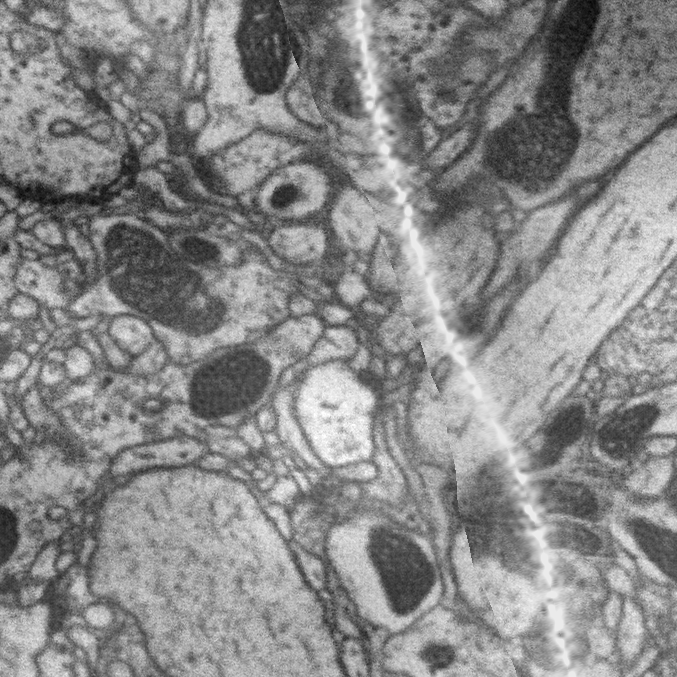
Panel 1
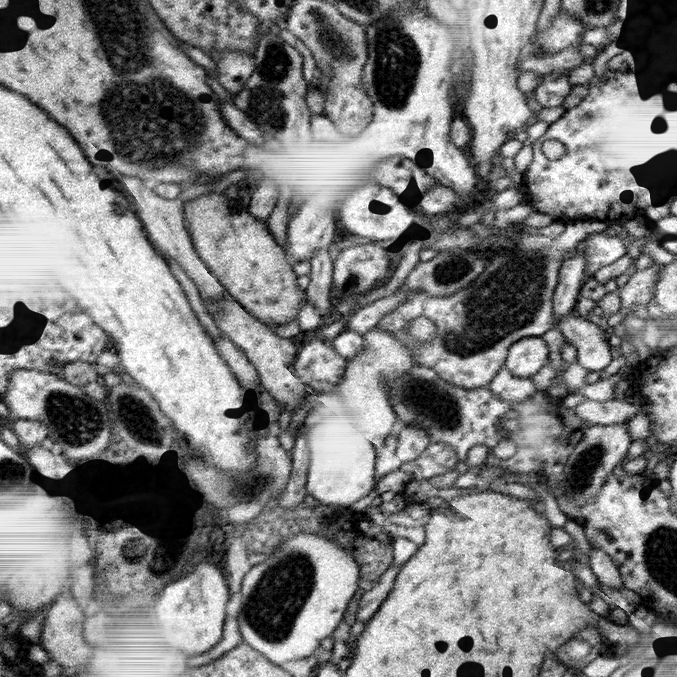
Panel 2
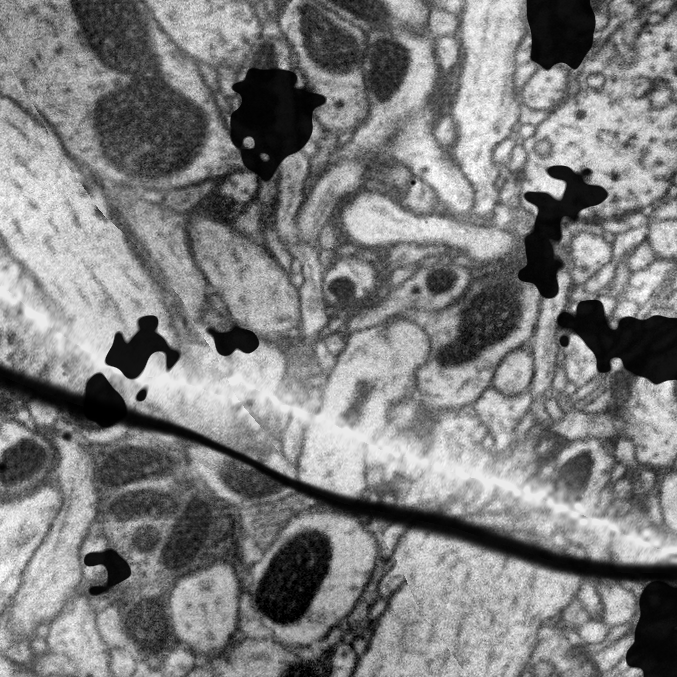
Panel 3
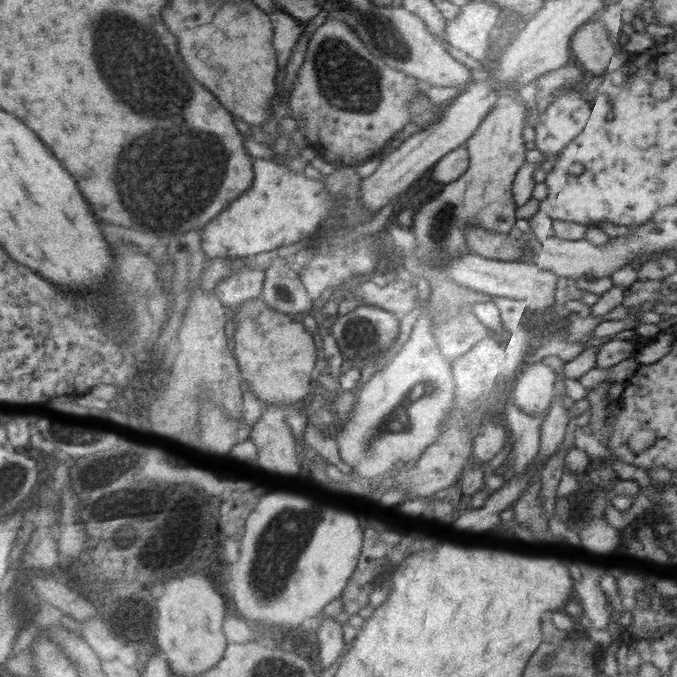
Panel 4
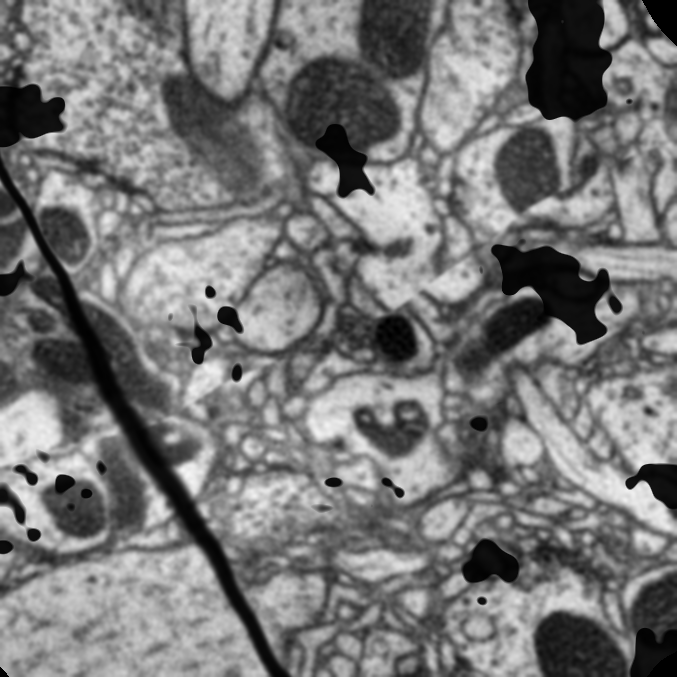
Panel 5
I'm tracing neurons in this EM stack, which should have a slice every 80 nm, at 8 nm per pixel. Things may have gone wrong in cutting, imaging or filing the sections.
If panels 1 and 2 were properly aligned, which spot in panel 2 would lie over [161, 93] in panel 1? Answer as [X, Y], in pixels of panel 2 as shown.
[496, 111]

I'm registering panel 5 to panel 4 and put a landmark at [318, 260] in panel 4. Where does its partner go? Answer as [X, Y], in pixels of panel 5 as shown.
[382, 267]

